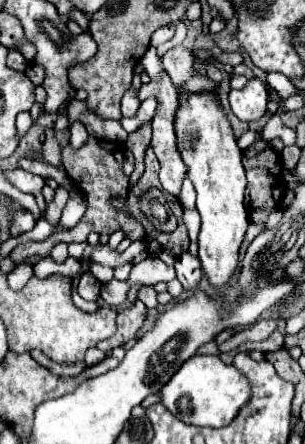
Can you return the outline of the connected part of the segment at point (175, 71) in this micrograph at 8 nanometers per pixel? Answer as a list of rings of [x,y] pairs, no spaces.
[[[175,46],[163,56],[163,68],[171,76],[175,86],[185,84],[193,74],[193,52],[187,50],[185,46]]]

